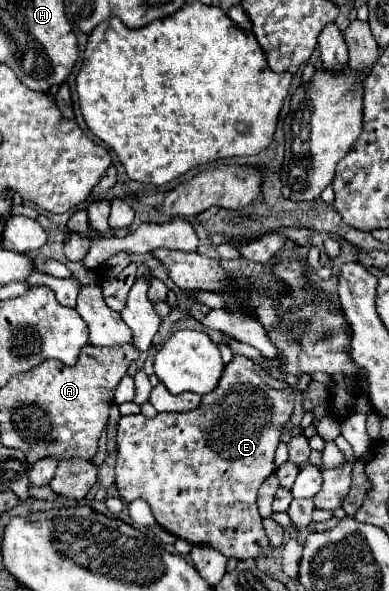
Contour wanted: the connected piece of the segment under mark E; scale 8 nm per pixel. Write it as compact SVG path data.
M235 356L225 366L217 390L203 396L203 402L195 414L161 412L155 418L145 418L143 414L121 416L117 428L115 468L115 484L121 500L145 500L161 528L173 536L185 538L191 544L209 544L223 556L235 560L257 558L259 550L269 546L261 516L257 512L257 490L261 482L273 474L275 450L293 412L293 398L295 394L287 384L271 378L249 358Z

